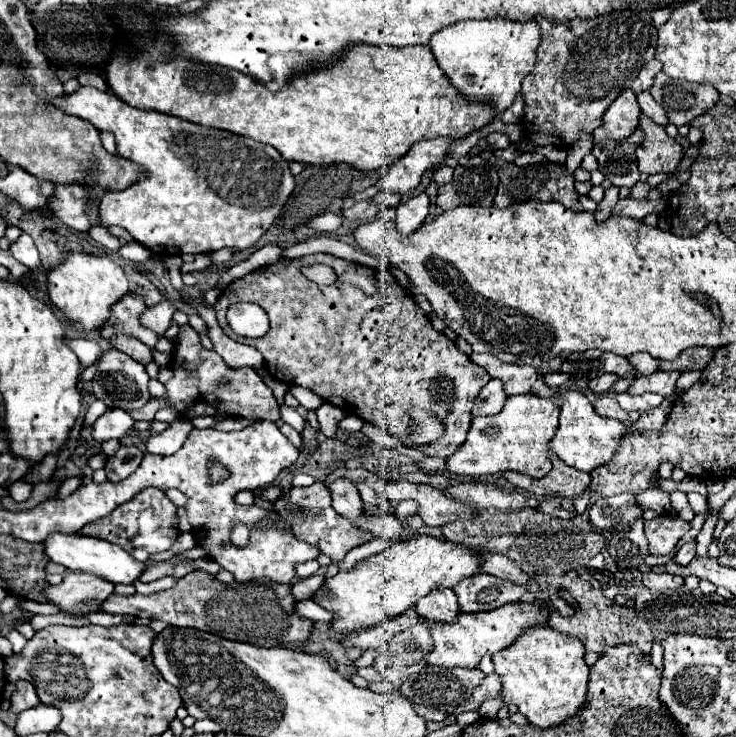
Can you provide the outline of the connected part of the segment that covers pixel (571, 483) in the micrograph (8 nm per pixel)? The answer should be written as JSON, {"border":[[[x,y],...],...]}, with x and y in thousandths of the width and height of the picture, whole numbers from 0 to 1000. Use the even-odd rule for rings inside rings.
{"border":[[[747,612],[750,639],[736,650],[723,650],[717,645],[688,639],[685,647],[704,664],[723,669],[728,674],[742,672],[758,672],[758,674],[780,674],[791,672],[802,658],[802,642],[785,642],[785,636],[774,636],[769,628],[764,628],[750,612]]]}

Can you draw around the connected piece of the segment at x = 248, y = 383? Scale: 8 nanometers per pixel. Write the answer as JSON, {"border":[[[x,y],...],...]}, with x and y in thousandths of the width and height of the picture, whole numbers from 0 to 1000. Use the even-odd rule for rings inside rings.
{"border":[[[247,441],[236,460],[236,484],[234,484],[234,514],[226,517],[226,539],[204,541],[196,552],[174,558],[182,571],[209,571],[212,558],[223,552],[236,552],[250,569],[261,571],[266,566],[291,566],[304,571],[310,566],[332,566],[340,571],[378,571],[380,555],[375,552],[370,528],[359,522],[353,509],[342,498],[313,501],[293,476],[274,471],[272,455],[258,444]]]}

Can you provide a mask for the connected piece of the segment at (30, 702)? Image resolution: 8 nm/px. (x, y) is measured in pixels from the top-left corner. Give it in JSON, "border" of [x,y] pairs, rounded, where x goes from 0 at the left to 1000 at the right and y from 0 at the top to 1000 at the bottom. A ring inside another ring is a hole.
{"border":[[[24,924],[22,927],[22,938],[14,946],[14,965],[16,967],[27,967],[33,962],[49,959],[52,954],[54,951],[52,951],[52,943],[46,940],[46,932],[38,924]]]}

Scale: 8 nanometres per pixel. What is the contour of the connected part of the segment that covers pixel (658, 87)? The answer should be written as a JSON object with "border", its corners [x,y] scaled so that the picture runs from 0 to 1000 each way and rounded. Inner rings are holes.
{"border":[[[902,99],[891,102],[883,129],[905,148],[908,161],[918,172],[938,170],[948,156],[967,148],[978,132],[967,115],[943,115],[905,104]]]}

